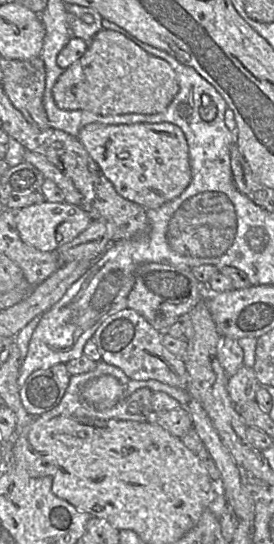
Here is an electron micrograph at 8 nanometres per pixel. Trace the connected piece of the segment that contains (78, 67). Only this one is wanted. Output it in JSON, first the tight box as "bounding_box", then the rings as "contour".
{"bounding_box":[52,29,178,116],"contour":[[[102,29],[88,42],[85,53],[64,69],[52,96],[62,110],[84,110],[101,116],[150,115],[163,111],[178,90],[175,72],[168,62],[149,54],[123,34]]]}

